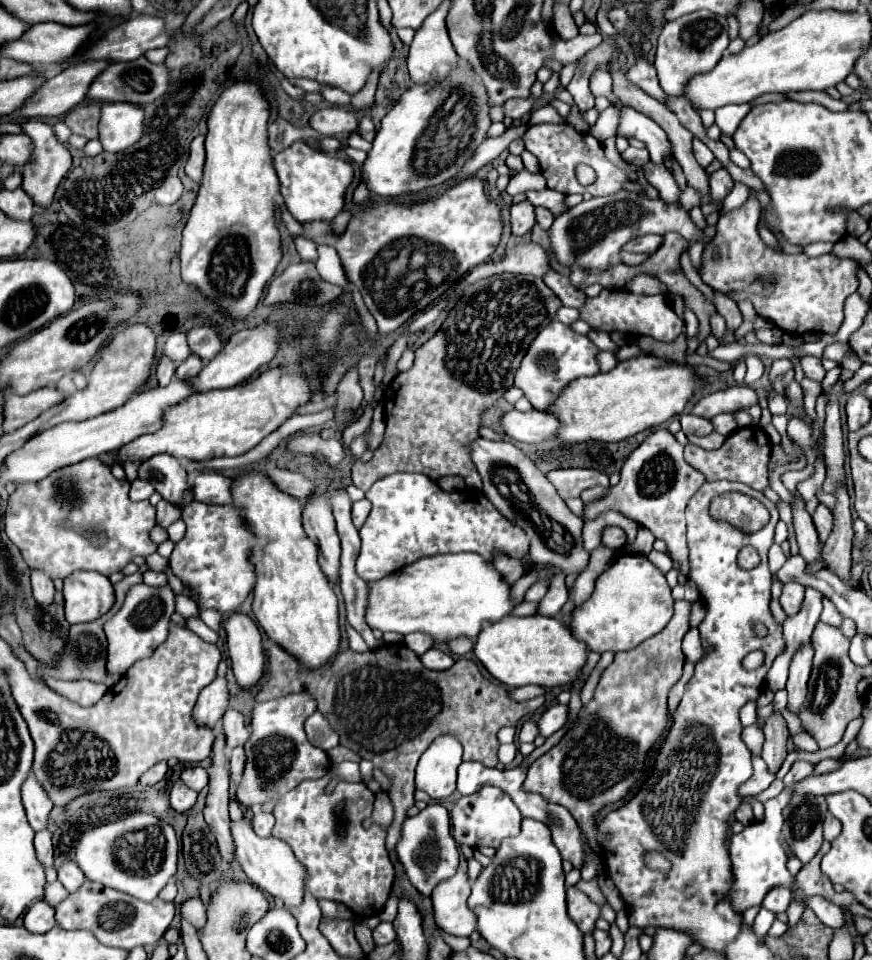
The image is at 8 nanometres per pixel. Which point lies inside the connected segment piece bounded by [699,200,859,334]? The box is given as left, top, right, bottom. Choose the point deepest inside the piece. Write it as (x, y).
(799, 294)

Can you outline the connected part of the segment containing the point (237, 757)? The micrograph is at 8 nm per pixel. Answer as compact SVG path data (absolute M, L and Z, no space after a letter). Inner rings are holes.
M237 746L231 754L230 761L230 779L239 782L241 774L243 774L243 766L245 766L245 752L241 746Z

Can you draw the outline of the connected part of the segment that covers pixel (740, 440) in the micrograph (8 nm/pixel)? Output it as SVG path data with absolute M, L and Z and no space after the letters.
M761 426L737 429L725 438L725 442L719 450L703 450L701 446L695 446L695 444L685 446L685 462L689 462L689 466L699 470L707 482L735 480L735 482L743 482L759 492L769 488L769 470L767 470L769 458L771 458L771 440Z

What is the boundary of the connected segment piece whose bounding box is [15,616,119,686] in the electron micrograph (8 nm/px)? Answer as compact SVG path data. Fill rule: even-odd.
M101 616L101 618L95 620L95 622L71 626L71 630L69 630L69 642L67 642L67 646L65 646L63 658L61 658L61 662L57 662L53 668L41 666L27 650L19 650L15 656L27 666L27 670L29 670L29 674L31 674L33 678L39 678L39 674L47 674L47 676L61 678L61 680L79 680L79 678L85 678L85 680L103 682L103 684L107 684L107 686L113 686L113 684L119 680L119 676L109 676L109 674L107 674L107 668L105 668L105 662L107 662L107 640L105 640L105 634L103 634L103 624L105 624L107 620L109 620L107 616Z

